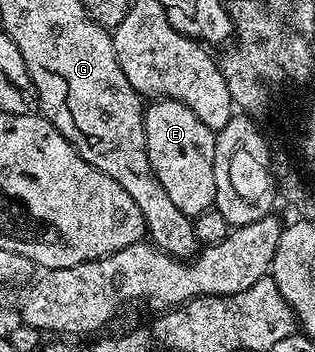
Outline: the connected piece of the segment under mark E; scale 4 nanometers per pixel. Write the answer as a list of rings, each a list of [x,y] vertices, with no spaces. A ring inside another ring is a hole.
[[[172,99],[152,102],[143,112],[143,128],[147,134],[147,156],[155,176],[161,181],[169,201],[189,216],[212,210],[215,202],[213,153],[216,132],[205,126],[185,105]]]

